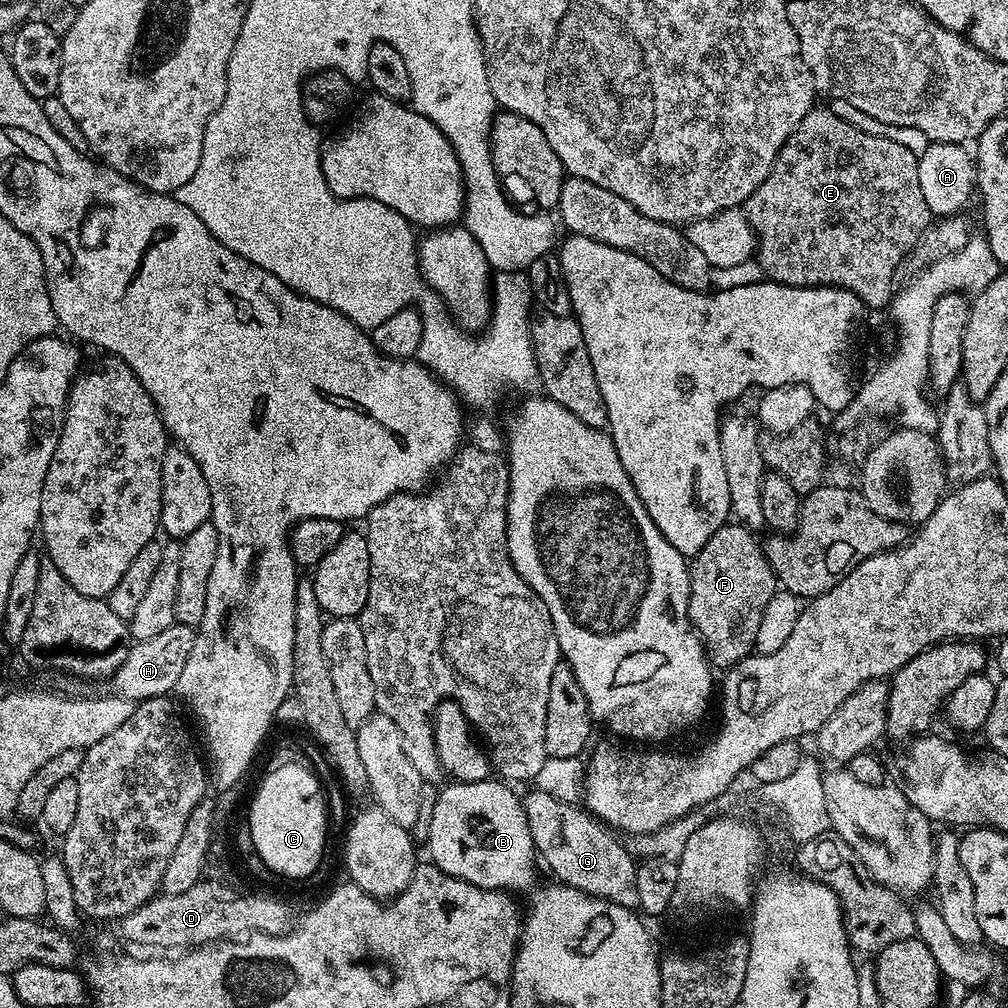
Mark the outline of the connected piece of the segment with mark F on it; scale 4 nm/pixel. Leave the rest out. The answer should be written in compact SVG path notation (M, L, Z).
M739 522L726 523L690 560L688 620L704 645L709 661L720 670L745 660L755 649L762 610L766 610L766 602L778 591L776 575L764 557L761 541L752 536L755 536L753 529Z

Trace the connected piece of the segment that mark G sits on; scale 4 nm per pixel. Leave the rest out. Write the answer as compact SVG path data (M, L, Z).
M533 791L528 797L523 797L524 813L539 859L548 863L549 870L556 875L553 877L591 896L601 896L603 900L613 900L635 909L638 905L638 894L634 886L637 861L633 853L625 845L624 849L615 840L617 837L583 807L580 809L567 804L564 801L567 799L554 792Z

